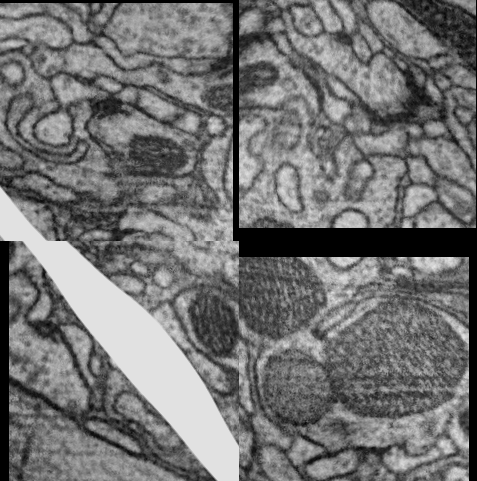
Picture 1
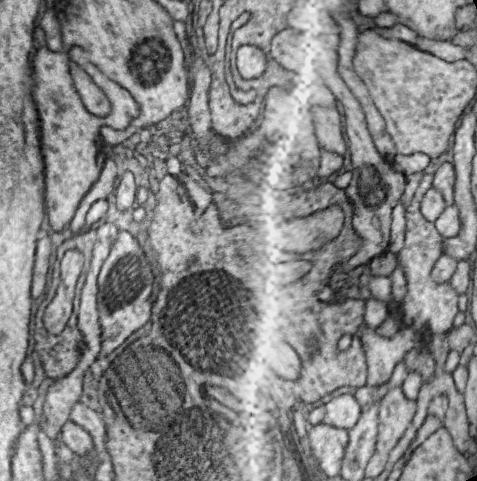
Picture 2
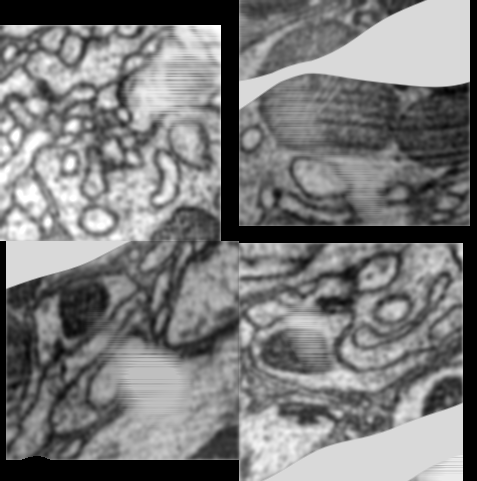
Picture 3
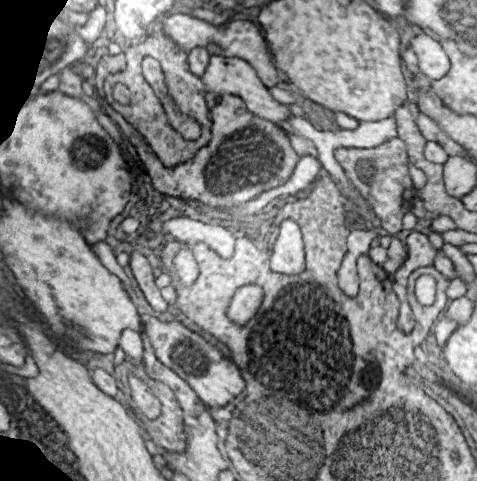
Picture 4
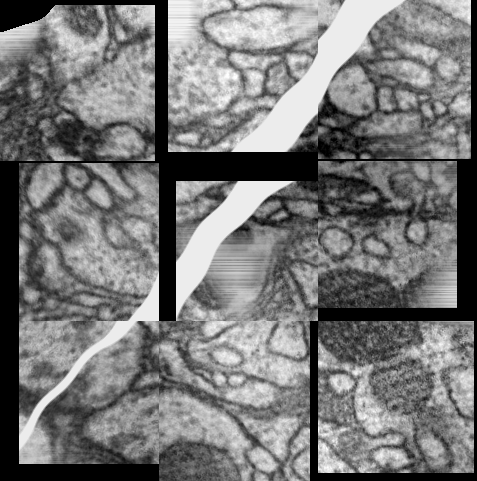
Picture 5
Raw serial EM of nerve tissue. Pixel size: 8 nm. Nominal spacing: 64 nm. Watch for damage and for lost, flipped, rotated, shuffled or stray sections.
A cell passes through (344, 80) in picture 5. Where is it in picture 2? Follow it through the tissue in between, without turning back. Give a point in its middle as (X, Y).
(446, 226)

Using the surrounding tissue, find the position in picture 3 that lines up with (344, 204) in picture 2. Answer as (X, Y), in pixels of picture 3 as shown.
(199, 111)

